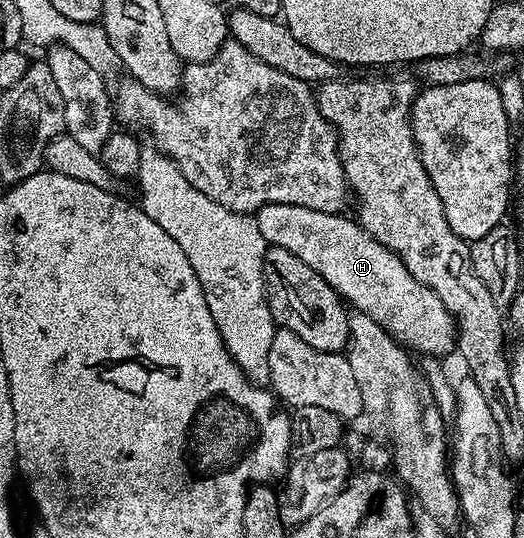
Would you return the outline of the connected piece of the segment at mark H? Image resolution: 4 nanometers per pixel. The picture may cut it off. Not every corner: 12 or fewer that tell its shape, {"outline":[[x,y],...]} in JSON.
{"outline":[[300,205],[255,214],[268,245],[431,356],[458,325],[356,219]]}

